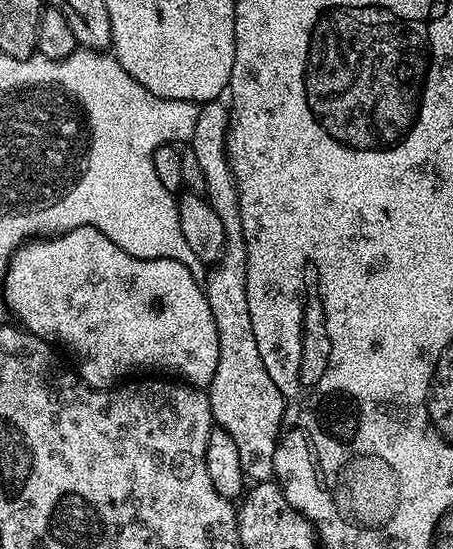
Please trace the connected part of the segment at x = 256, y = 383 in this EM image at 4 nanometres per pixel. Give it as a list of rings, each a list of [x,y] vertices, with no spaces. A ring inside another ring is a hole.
[[[218,99],[204,102],[199,107],[196,128],[189,139],[189,148],[201,163],[205,175],[205,197],[217,212],[225,228],[225,248],[210,267],[205,278],[205,293],[209,300],[209,312],[217,324],[217,372],[209,387],[211,416],[218,429],[229,432],[237,444],[244,479],[270,482],[275,477],[273,452],[277,448],[279,427],[283,425],[283,393],[273,384],[273,376],[257,352],[257,336],[253,336],[253,320],[249,320],[247,299],[247,245],[241,228],[239,189],[227,163],[225,143],[230,122],[228,107]]]

